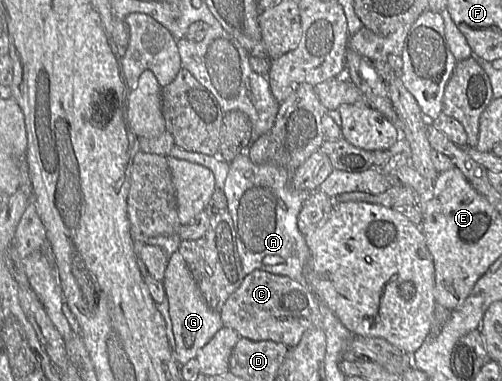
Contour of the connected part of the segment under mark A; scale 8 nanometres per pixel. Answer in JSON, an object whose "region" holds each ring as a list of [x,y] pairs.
{"region":[[[246,153],[238,155],[228,171],[222,191],[227,199],[226,211],[229,213],[235,231],[236,250],[245,274],[256,270],[274,275],[285,276],[301,285],[306,285],[305,269],[310,251],[305,237],[298,228],[298,215],[305,195],[309,192],[298,192],[291,186],[293,173],[274,164],[257,165],[251,162]]]}

